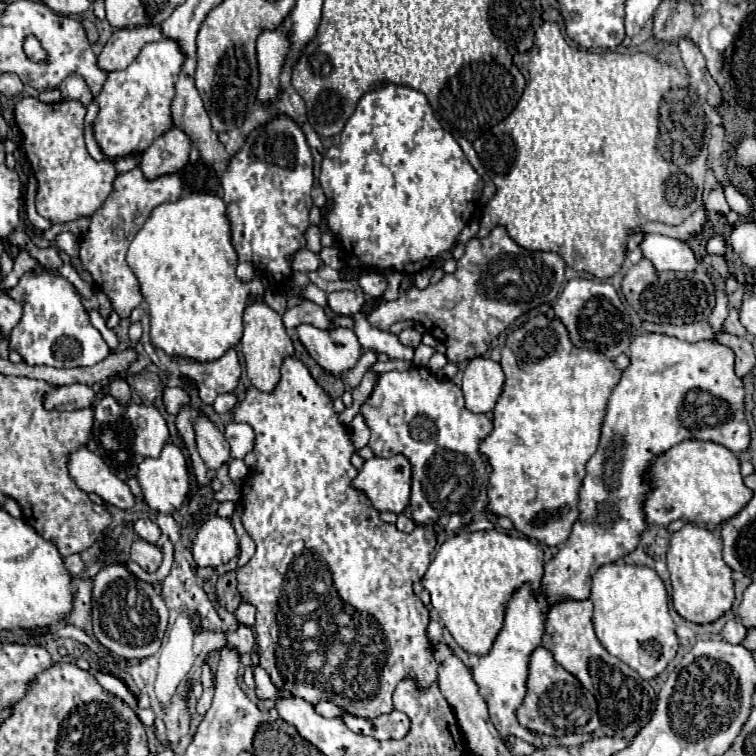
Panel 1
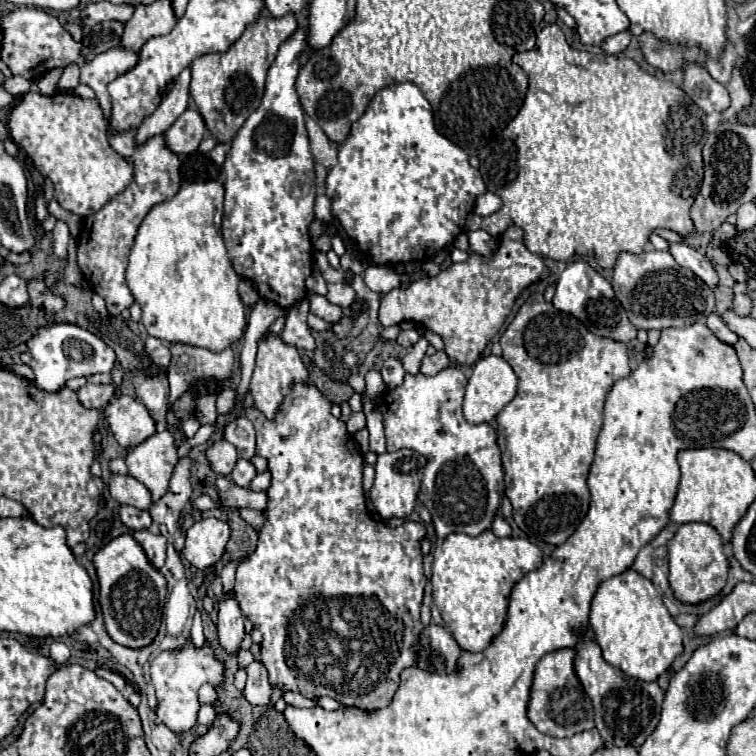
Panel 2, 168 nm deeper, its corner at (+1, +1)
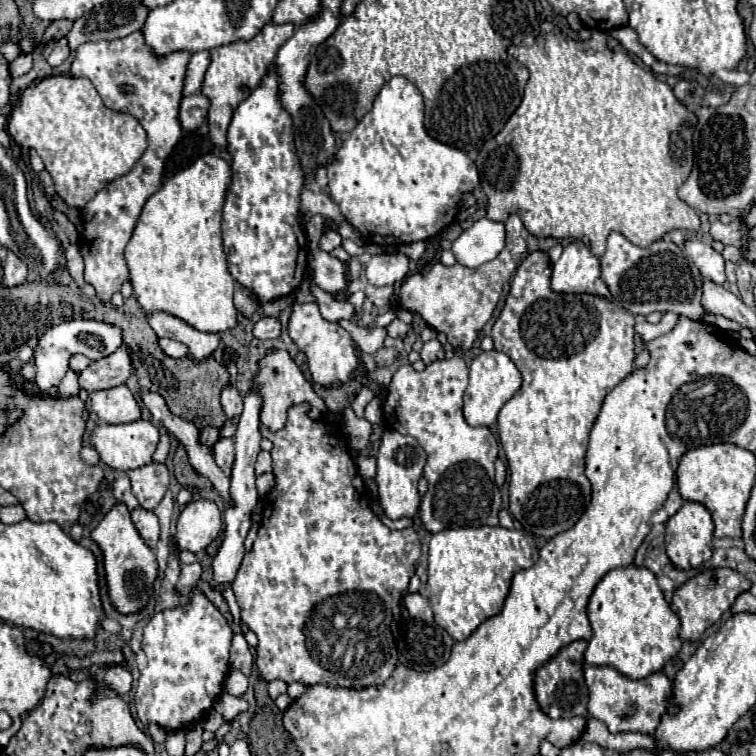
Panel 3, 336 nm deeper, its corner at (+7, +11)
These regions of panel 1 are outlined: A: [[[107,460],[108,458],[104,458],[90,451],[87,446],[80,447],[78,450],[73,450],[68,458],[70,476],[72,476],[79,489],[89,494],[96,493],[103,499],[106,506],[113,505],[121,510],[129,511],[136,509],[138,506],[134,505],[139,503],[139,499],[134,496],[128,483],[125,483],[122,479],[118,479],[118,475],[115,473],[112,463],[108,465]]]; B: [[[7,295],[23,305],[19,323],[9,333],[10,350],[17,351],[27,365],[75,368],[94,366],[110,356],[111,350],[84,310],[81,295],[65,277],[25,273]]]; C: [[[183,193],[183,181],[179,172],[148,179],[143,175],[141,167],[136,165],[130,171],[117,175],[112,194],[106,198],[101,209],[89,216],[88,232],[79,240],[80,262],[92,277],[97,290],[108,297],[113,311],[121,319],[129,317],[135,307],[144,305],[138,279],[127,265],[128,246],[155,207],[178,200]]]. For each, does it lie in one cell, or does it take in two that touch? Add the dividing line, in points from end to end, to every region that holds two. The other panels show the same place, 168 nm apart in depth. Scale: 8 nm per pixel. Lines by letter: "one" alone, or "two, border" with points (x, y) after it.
A: one
B: one
C: one

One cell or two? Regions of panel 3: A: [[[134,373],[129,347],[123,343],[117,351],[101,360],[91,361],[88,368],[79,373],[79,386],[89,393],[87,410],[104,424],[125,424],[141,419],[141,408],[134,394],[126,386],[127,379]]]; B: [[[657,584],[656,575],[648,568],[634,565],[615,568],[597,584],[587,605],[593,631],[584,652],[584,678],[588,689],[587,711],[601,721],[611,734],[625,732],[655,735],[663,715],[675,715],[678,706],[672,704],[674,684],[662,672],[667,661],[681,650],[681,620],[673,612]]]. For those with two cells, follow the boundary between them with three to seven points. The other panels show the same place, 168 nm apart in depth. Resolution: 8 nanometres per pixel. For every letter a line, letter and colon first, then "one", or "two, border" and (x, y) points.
A: two, border (125, 384), (121, 383), (89, 393)
B: two, border (584, 665), (608, 665), (633, 679), (642, 678), (657, 671), (661, 672)

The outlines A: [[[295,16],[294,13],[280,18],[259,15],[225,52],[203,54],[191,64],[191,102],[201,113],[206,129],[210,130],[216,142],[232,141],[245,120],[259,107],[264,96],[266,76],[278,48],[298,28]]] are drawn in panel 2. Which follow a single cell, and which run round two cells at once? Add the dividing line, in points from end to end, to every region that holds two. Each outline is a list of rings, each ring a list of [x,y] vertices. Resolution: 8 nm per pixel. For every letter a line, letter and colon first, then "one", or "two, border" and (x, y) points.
A: one

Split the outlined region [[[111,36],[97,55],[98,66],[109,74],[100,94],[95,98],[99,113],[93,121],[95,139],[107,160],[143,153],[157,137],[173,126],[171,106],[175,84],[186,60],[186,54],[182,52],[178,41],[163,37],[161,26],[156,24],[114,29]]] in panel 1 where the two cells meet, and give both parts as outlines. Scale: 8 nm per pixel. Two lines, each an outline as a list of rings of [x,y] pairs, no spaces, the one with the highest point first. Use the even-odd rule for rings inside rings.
[[[156,24],[114,29],[111,36],[97,55],[98,66],[108,72],[126,69],[146,44],[163,38],[161,26]]]
[[[163,37],[160,41],[146,44],[136,60],[126,69],[109,72],[100,94],[95,98],[99,105],[99,113],[93,121],[95,139],[105,159],[114,160],[125,155],[143,153],[157,137],[173,126],[172,100],[175,96],[176,80],[185,60],[186,54],[182,52],[178,41]]]

